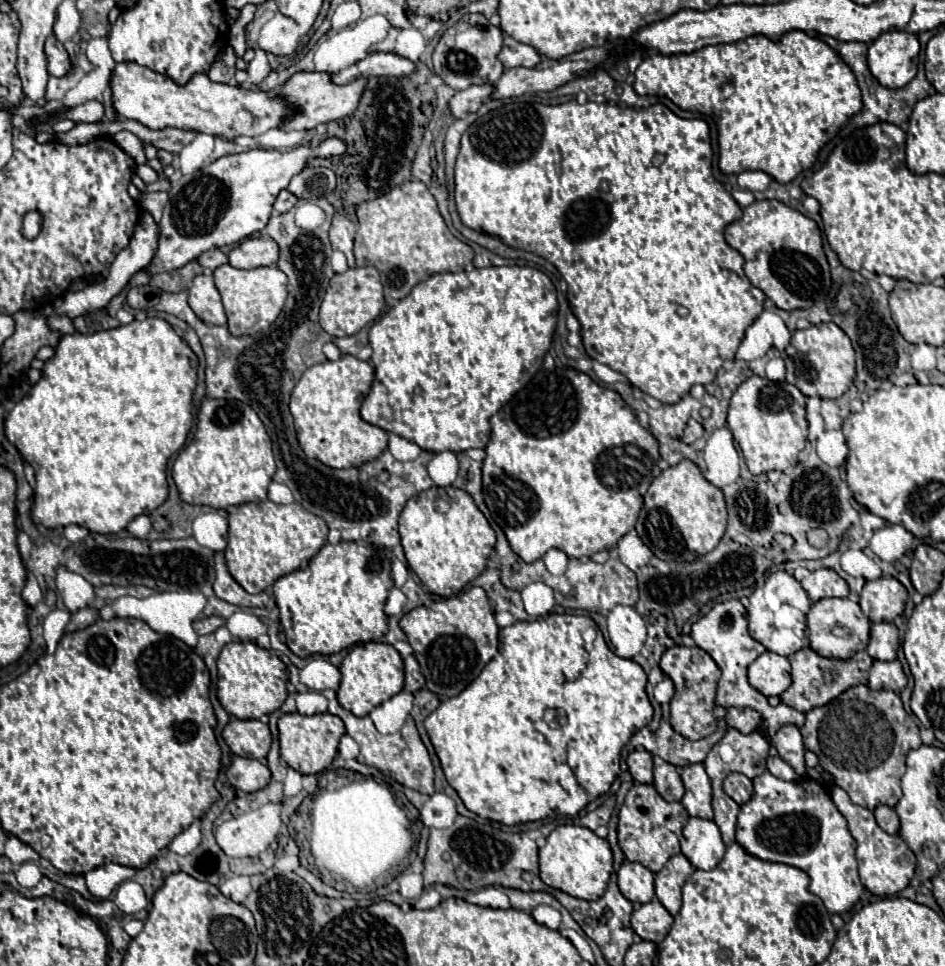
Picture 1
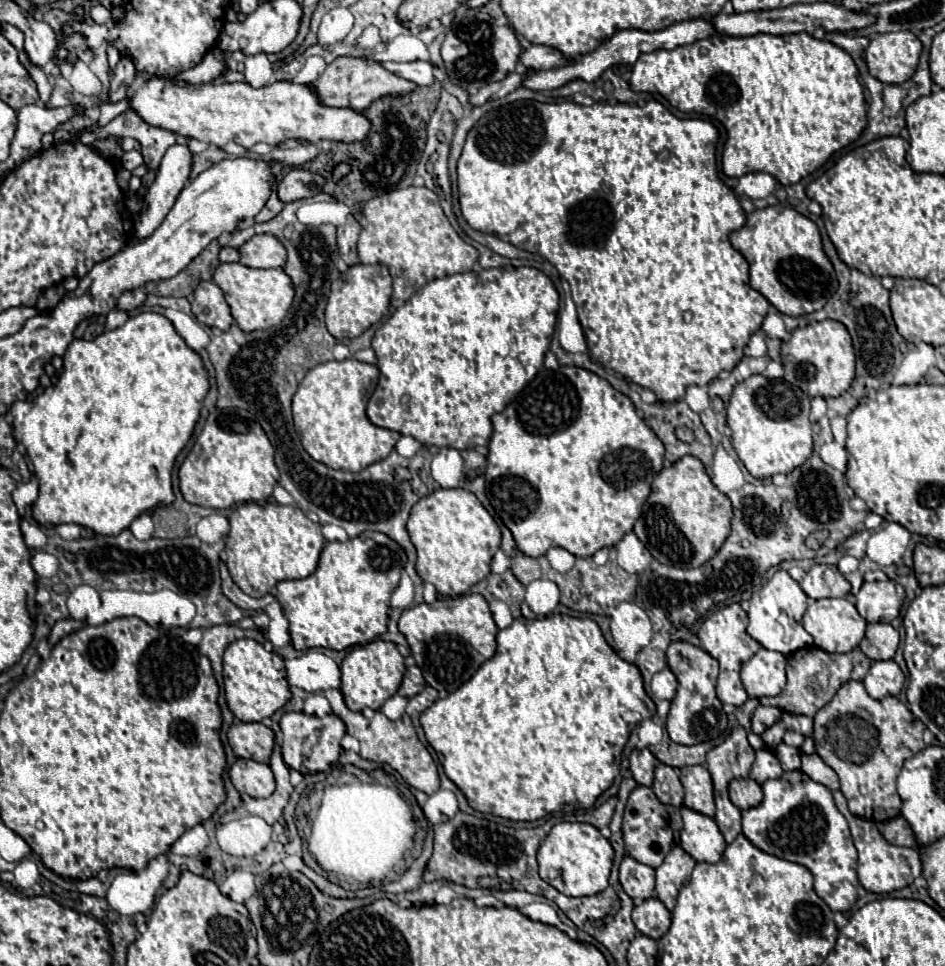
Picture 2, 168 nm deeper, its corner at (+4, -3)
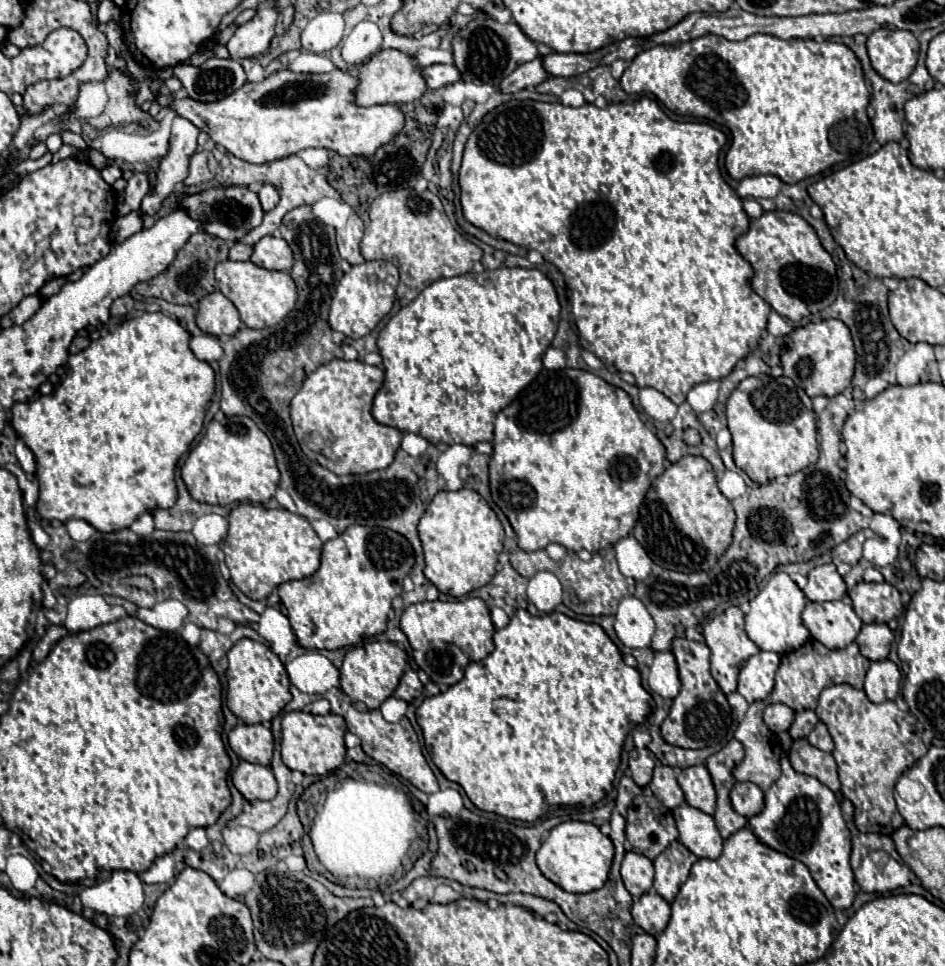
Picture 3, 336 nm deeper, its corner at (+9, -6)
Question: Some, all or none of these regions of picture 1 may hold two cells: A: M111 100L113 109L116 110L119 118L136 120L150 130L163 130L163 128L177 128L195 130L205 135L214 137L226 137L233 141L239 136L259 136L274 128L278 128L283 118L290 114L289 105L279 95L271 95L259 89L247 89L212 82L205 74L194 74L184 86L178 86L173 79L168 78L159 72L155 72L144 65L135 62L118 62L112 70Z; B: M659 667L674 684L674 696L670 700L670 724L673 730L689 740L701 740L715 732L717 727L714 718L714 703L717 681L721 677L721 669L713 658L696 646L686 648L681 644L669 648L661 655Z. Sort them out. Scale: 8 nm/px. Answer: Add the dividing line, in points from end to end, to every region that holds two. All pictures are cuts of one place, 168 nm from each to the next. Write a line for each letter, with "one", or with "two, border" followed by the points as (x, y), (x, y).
A: one
B: one

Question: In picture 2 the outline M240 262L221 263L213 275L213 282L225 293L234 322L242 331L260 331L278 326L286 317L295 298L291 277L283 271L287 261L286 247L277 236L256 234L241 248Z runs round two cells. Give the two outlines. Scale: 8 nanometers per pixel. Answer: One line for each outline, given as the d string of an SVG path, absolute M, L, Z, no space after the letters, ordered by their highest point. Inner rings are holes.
M271 234L254 235L238 251L240 263L253 269L282 268L287 261L286 247Z
M240 262L221 263L212 278L225 293L234 322L242 331L260 331L278 326L286 317L295 298L291 277L283 268L253 269Z

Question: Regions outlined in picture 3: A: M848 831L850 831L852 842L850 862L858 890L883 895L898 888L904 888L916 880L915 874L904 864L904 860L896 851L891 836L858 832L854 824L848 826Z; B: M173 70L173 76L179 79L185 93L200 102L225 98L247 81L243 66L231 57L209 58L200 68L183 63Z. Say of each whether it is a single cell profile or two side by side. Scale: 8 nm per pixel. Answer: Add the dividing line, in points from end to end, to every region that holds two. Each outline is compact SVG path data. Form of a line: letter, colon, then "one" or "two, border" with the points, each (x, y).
A: one
B: one

